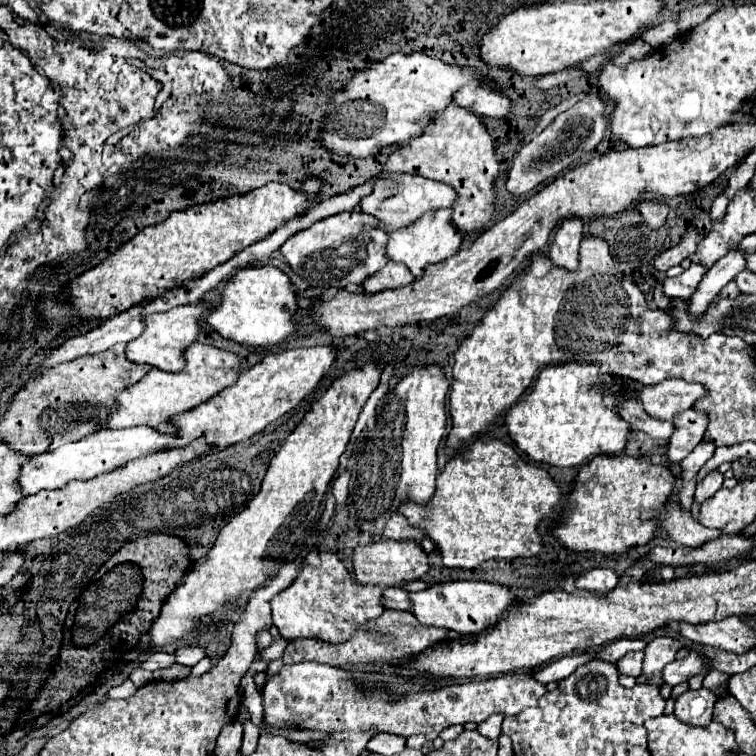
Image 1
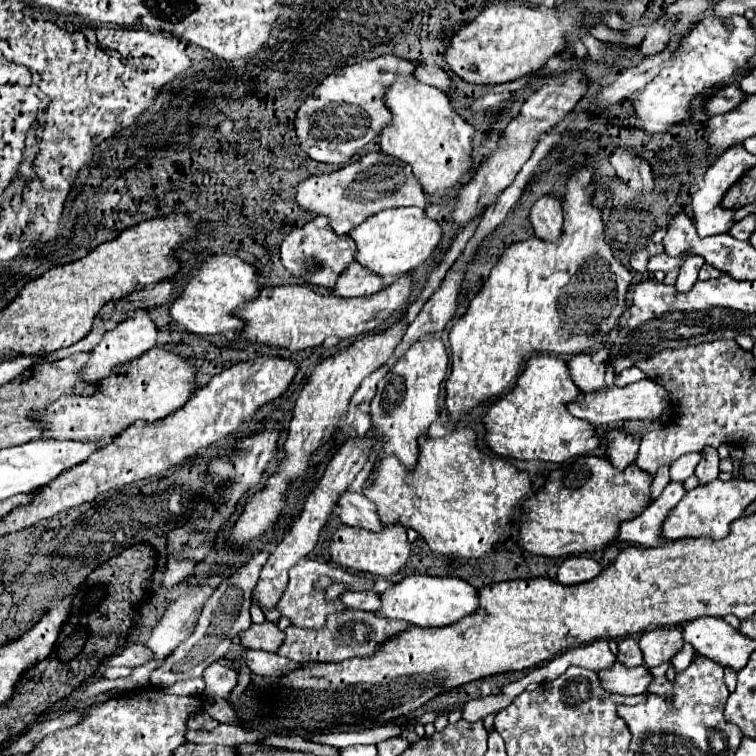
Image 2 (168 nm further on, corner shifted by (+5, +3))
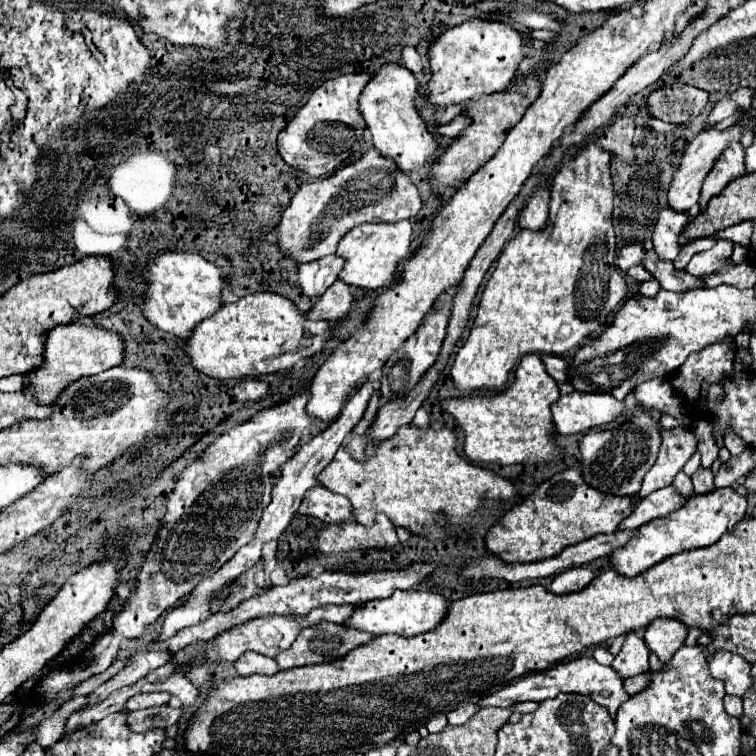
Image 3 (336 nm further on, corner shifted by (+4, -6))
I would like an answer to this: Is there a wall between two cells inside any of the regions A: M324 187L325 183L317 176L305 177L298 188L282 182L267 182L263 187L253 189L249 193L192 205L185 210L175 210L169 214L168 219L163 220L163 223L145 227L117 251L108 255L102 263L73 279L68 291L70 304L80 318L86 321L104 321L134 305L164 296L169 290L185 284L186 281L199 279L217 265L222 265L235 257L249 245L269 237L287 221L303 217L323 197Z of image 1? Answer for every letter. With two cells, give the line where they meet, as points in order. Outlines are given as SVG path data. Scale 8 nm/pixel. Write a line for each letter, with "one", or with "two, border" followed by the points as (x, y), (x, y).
A: one

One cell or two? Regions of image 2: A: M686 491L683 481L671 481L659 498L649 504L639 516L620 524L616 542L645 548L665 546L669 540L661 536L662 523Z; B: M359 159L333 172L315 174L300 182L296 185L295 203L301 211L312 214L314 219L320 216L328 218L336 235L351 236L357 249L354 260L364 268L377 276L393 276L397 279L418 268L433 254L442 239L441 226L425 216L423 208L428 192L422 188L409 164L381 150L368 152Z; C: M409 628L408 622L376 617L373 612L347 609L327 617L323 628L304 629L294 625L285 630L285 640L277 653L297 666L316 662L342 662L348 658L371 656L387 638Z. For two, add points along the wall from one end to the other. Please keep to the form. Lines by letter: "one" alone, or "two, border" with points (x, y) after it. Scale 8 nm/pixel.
A: one
B: two, border (422, 209), (417, 206), (402, 206), (380, 210), (370, 215), (346, 234)
C: one

